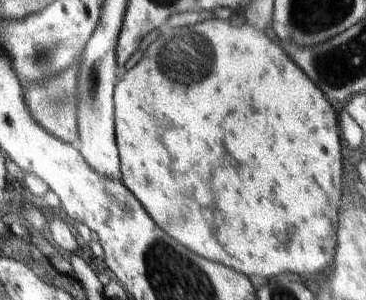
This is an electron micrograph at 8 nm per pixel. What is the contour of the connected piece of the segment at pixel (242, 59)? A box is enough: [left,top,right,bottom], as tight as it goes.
[113,17,348,278]

